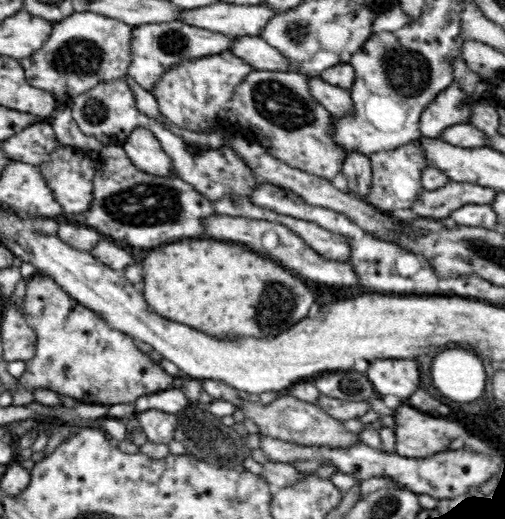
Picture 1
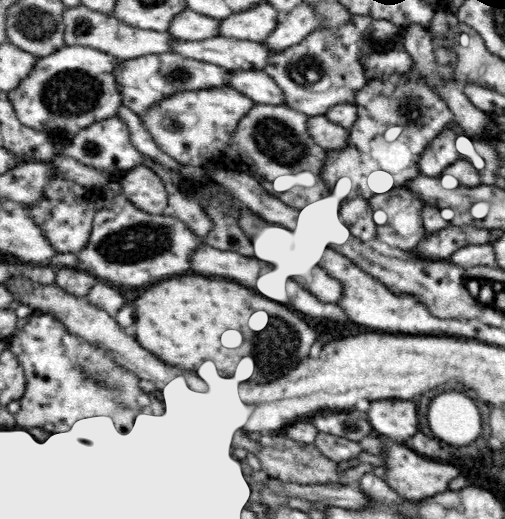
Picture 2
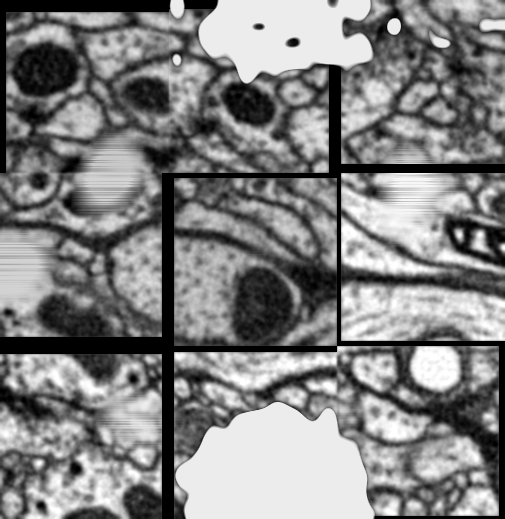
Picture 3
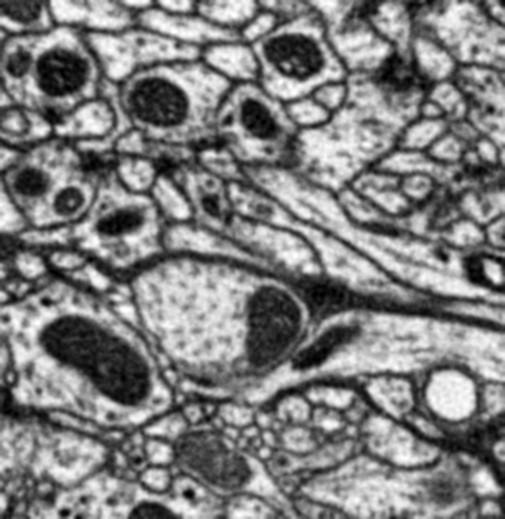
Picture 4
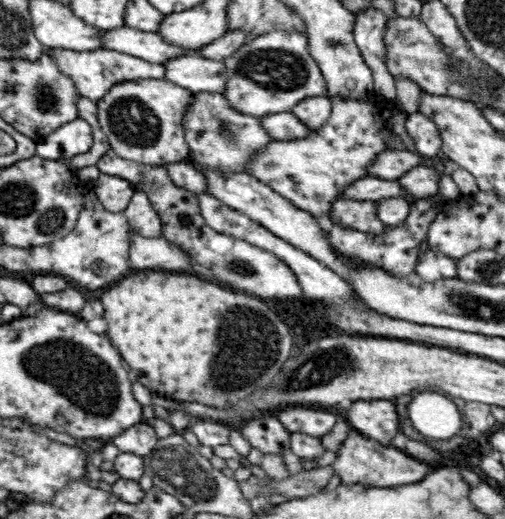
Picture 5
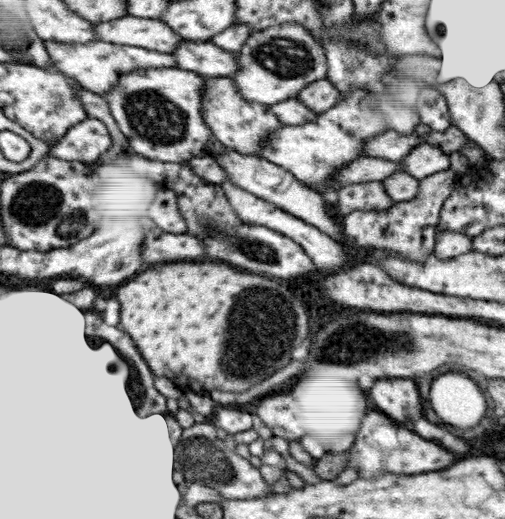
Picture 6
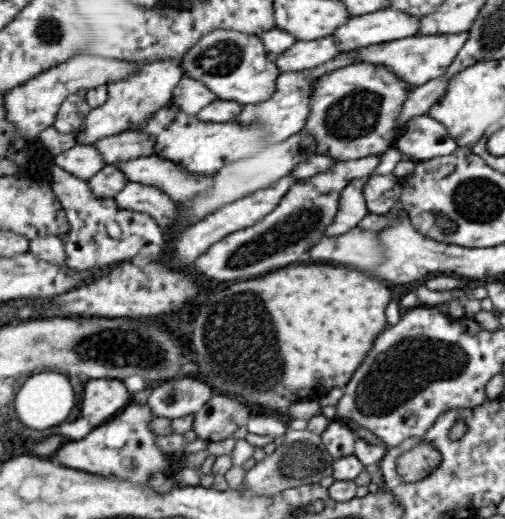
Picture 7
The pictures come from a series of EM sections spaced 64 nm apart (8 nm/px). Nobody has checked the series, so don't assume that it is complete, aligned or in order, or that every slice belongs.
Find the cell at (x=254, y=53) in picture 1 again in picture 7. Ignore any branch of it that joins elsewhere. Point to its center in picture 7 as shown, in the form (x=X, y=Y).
(x=304, y=55)

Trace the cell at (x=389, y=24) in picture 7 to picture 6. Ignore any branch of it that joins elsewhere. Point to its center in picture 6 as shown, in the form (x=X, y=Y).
(x=158, y=37)

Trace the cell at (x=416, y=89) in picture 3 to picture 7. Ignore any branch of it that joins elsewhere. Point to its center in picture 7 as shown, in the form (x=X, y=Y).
(x=122, y=146)

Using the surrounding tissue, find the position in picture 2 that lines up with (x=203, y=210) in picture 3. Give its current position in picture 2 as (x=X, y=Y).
(x=212, y=253)

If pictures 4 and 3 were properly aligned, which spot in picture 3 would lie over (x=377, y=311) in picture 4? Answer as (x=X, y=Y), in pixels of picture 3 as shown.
(x=370, y=284)

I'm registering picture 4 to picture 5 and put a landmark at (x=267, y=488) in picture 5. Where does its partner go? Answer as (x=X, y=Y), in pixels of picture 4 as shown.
(x=291, y=463)

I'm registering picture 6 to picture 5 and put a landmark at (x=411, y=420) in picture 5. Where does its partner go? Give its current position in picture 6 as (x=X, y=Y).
(x=433, y=401)

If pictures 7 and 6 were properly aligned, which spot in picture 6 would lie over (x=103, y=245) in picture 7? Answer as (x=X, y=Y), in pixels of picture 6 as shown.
(x=397, y=246)

